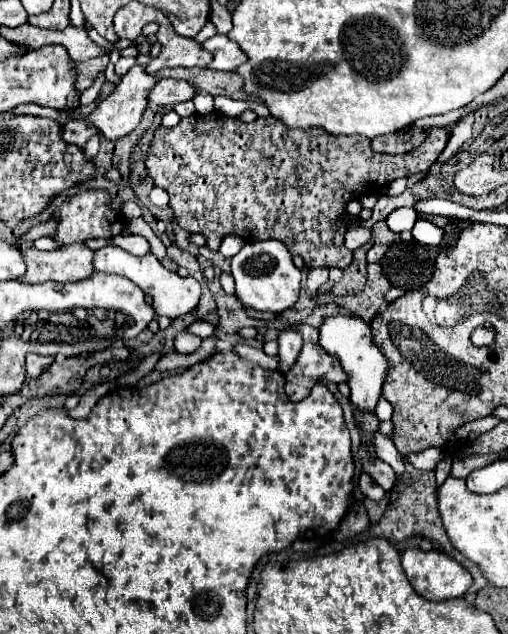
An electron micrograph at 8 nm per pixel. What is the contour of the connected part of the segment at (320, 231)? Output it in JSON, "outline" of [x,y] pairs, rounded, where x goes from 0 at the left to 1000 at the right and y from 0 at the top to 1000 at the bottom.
{"outline":[[[417,175],[417,178],[402,181],[402,185],[394,178],[382,178],[374,185],[362,185],[339,203],[327,203],[327,200],[307,203],[303,222],[299,222],[299,232],[295,232],[295,244],[287,251],[287,267],[291,267],[291,276],[303,282],[303,289],[331,301],[335,326],[343,333],[343,345],[350,349],[350,355],[358,361],[366,361],[370,368],[398,368],[406,374],[406,386],[417,396],[429,396],[429,390],[433,390],[433,383],[437,383],[437,377],[445,371],[469,371],[480,380],[547,377],[547,380],[563,383],[563,390],[567,390],[567,396],[575,402],[594,402],[602,421],[669,421],[669,424],[681,424],[693,415],[693,396],[685,396],[677,390],[681,355],[665,352],[665,339],[673,339],[681,333],[681,320],[693,317],[693,314],[728,308],[728,304],[744,304],[744,301],[760,298],[760,292],[772,289],[776,282],[803,279],[803,276],[815,276],[815,273],[827,273],[827,270],[843,270],[846,260],[854,260],[854,254],[866,248],[870,235],[878,232],[882,213],[886,213],[886,207],[878,207],[878,203],[850,203],[846,216],[827,232],[819,232],[815,238],[807,238],[799,244],[760,244],[760,241],[736,241],[728,235],[728,222],[717,213],[646,213],[646,207],[630,207],[626,200],[614,200],[614,207],[567,207],[567,200],[559,200],[559,194],[551,194],[547,188],[535,188],[535,185],[508,185],[496,194],[480,194],[469,185],[449,185],[449,181],[433,178],[433,175]]]}

